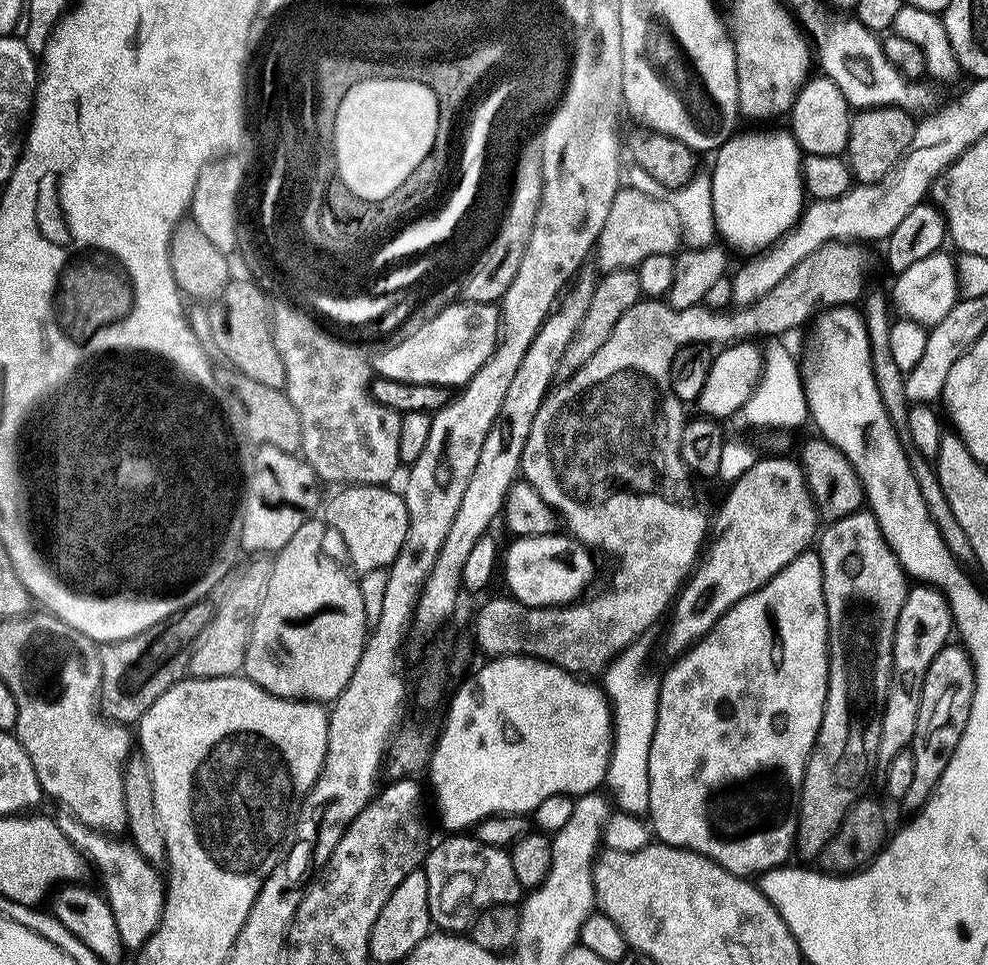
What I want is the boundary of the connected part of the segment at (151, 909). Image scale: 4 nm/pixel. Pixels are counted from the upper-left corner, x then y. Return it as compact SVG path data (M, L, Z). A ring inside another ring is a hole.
M67 814L61 817L58 823L60 829L66 834L66 838L78 851L84 853L94 865L95 871L96 868L100 871L100 876L108 887L106 899L116 915L118 930L122 934L125 949L143 949L149 938L160 927L159 910L166 899L166 884L162 876L156 873L159 871L148 863L148 859L141 854L135 844L131 842L123 844L120 838L95 832L92 828L85 826L82 821L75 820Z

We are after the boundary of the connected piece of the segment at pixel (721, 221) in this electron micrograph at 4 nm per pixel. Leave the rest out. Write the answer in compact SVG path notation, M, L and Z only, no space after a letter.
M788 130L737 134L715 153L716 173L711 173L710 179L716 231L733 253L767 252L788 236L796 223L801 223L806 209L804 157L800 144Z

